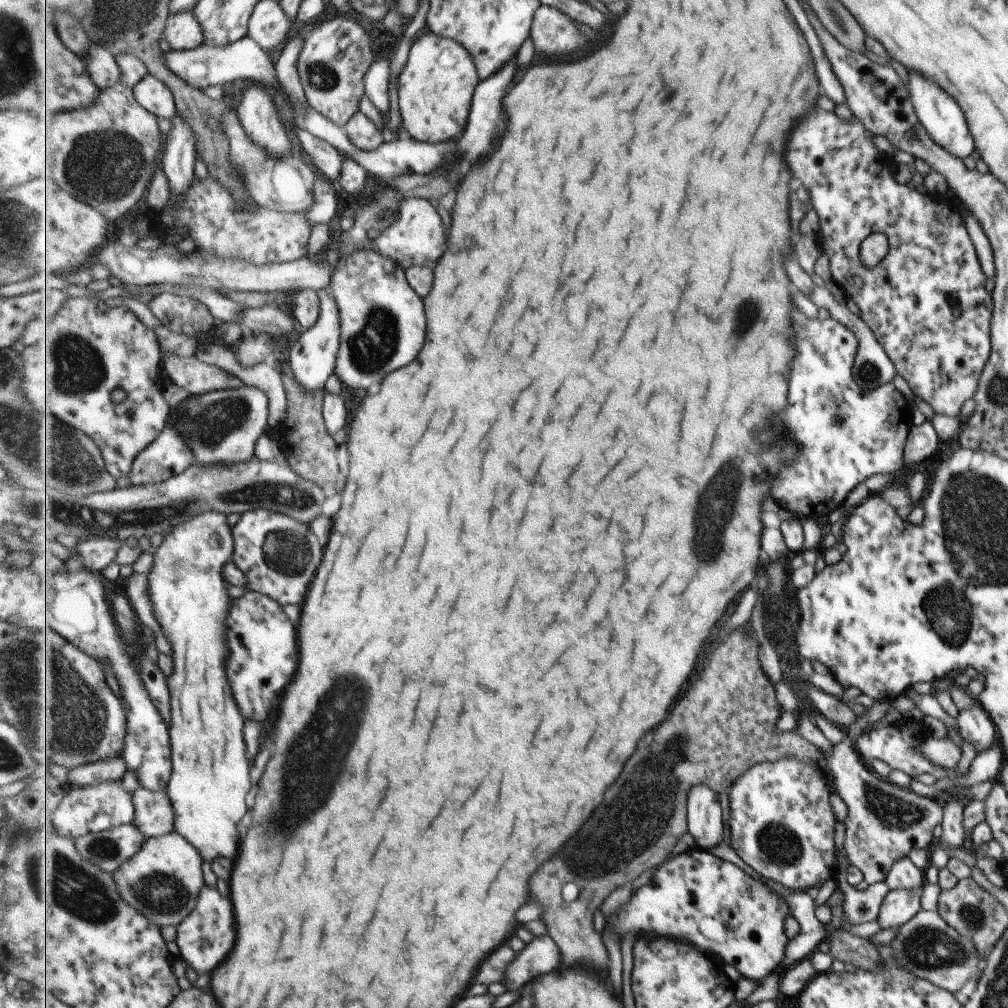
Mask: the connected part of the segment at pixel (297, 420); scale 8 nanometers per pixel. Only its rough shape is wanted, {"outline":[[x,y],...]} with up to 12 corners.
{"outline":[[289,360],[290,466],[338,496],[338,444],[325,419],[328,392],[308,390]]}

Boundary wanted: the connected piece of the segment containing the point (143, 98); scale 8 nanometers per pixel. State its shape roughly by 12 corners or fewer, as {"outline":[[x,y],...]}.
{"outline":[[160,77],[135,86],[138,100],[157,117],[179,116],[176,97]]}

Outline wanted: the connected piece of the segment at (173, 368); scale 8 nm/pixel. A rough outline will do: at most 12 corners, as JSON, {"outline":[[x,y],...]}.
{"outline":[[165,355],[174,384],[192,396],[247,383],[194,355]]}

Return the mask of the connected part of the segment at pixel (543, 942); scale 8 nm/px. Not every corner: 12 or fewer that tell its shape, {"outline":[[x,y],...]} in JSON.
{"outline":[[550,936],[518,954],[506,974],[516,992],[558,970],[562,952]]}

